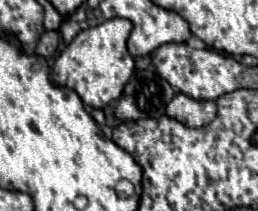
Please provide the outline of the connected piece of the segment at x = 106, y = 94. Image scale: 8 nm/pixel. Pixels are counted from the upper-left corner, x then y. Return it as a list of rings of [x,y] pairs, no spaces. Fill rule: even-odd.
[[[112,18],[94,28],[82,30],[56,58],[56,64],[52,68],[52,80],[56,84],[76,90],[82,102],[92,108],[108,106],[122,94],[122,88],[134,70],[134,58],[126,48],[130,30],[132,22],[126,18]]]

